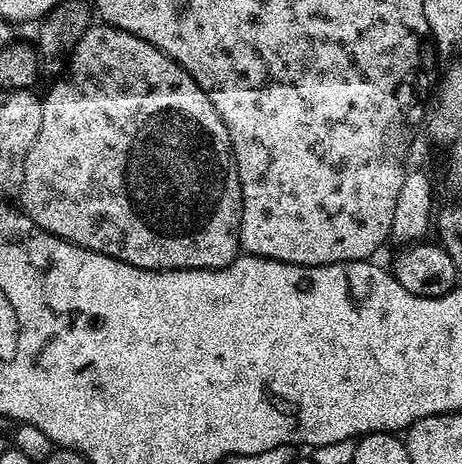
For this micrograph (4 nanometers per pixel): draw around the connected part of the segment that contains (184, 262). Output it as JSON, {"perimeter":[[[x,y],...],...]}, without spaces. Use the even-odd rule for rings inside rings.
{"perimeter":[[[107,23],[89,25],[82,39],[78,39],[78,47],[74,47],[72,56],[68,58],[66,76],[60,80],[42,97],[42,127],[38,127],[38,139],[34,139],[34,147],[30,147],[30,155],[26,155],[18,194],[18,205],[22,212],[45,233],[52,233],[72,245],[80,245],[83,249],[130,263],[139,269],[221,269],[234,263],[242,253],[242,187],[236,160],[232,158],[232,144],[226,123],[222,123],[218,111],[214,111],[214,103],[210,103],[206,91],[198,87],[196,80],[177,61],[170,59],[146,39]]]}

